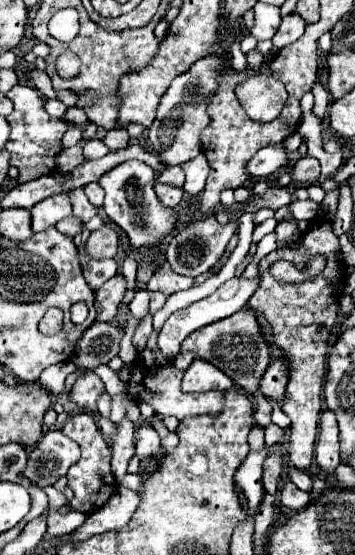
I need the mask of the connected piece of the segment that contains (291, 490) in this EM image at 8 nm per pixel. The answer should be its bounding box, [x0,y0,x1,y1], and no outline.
[280,481,310,511]

